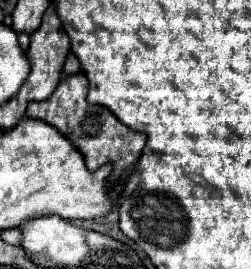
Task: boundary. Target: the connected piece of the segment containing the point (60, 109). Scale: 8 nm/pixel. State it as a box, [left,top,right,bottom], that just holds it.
[27,74,147,186]

